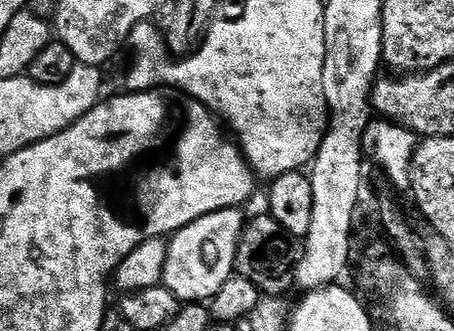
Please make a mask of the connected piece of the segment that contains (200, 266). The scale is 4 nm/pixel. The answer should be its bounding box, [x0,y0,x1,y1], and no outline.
[163,208,246,302]

